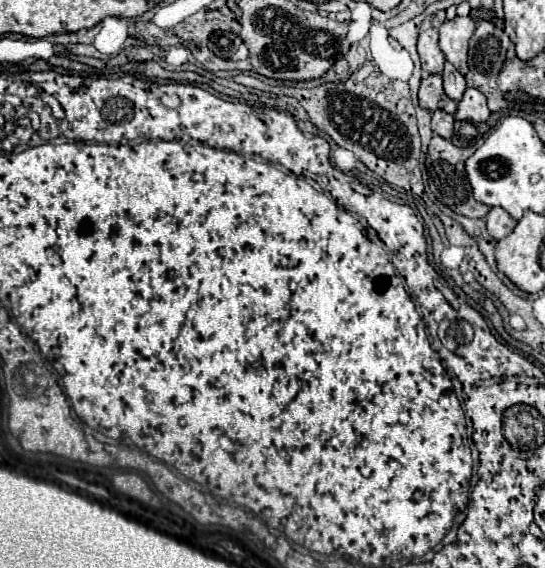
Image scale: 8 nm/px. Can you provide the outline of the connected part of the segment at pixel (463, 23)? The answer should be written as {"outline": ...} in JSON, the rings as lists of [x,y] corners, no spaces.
{"outline":[[[455,16],[439,28],[439,48],[461,74],[467,74],[467,44],[473,36],[473,30],[475,22],[471,16]]]}

